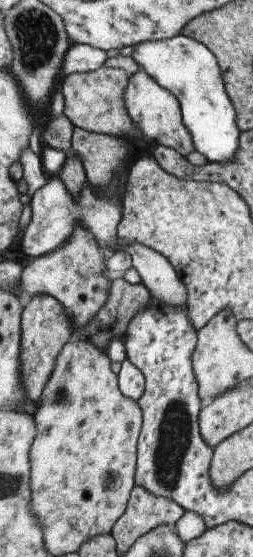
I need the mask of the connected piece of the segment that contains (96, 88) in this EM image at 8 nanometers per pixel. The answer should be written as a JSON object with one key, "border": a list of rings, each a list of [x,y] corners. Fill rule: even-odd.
{"border":[[[107,64],[94,72],[70,73],[64,76],[58,85],[58,90],[64,94],[65,98],[63,113],[70,119],[74,127],[121,139],[127,138],[128,135],[139,137],[123,101],[129,78],[125,70],[115,69]]]}

